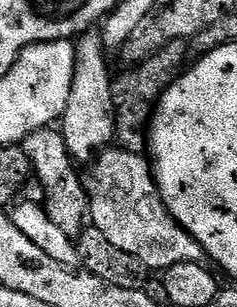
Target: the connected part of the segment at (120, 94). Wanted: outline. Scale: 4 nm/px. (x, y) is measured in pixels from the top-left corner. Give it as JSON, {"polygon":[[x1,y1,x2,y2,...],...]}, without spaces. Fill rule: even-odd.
{"polygon":[[185,40,168,42,152,58,148,58,142,64,127,67,127,72,122,72,113,77,110,89,112,90,112,102,116,114,116,126,114,127,114,139,117,147,124,152,145,153,148,148,150,134,150,121,154,110,158,106,158,100,172,87,175,80,182,75,188,64,188,44]]}

